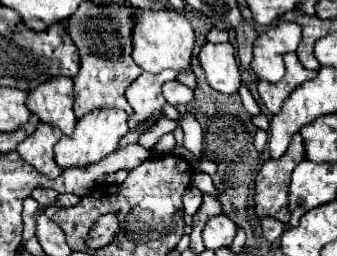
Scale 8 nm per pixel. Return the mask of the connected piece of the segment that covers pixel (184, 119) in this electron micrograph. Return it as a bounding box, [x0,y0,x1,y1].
[178,113,202,159]

